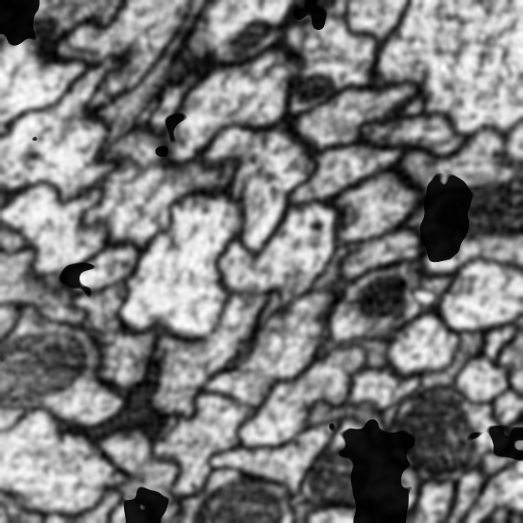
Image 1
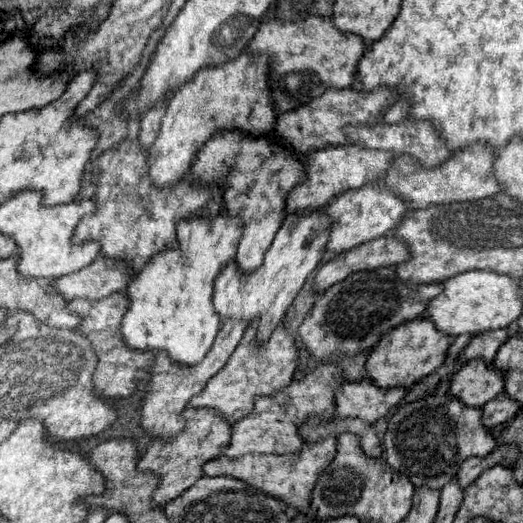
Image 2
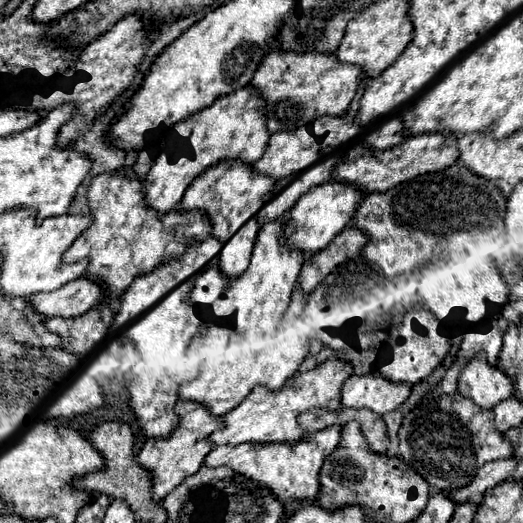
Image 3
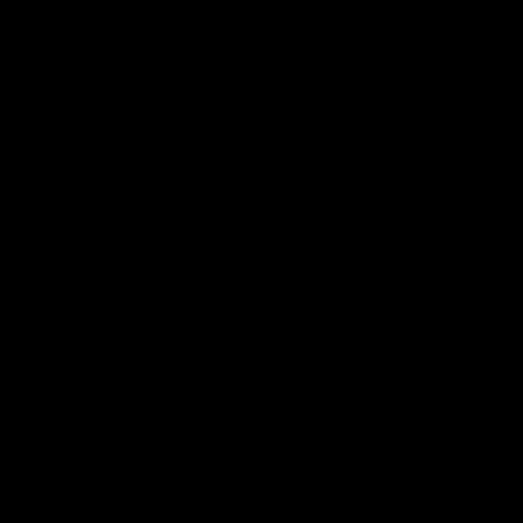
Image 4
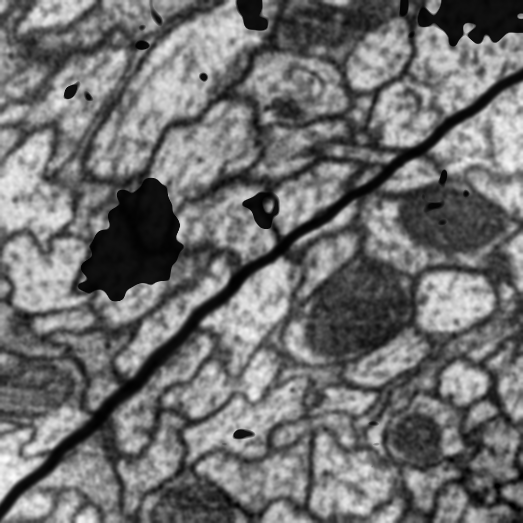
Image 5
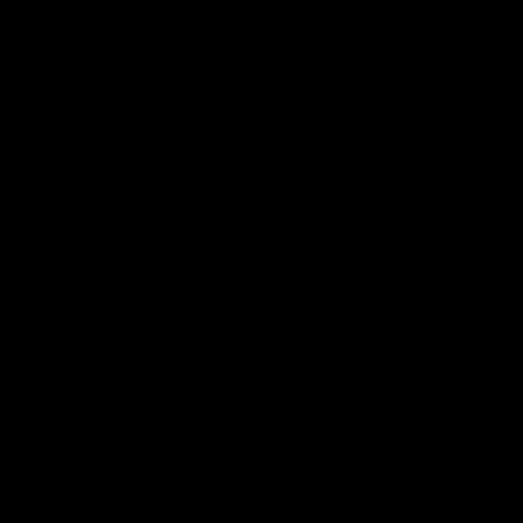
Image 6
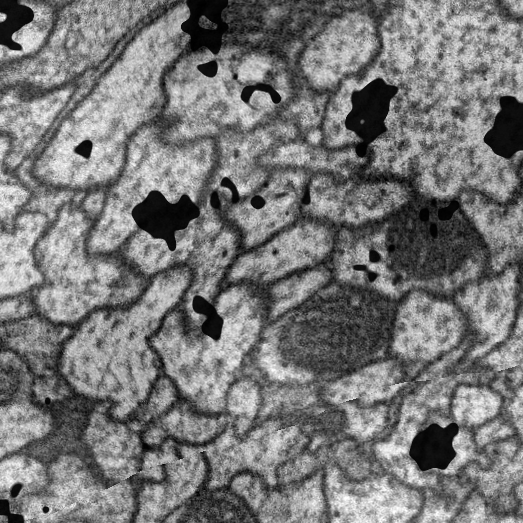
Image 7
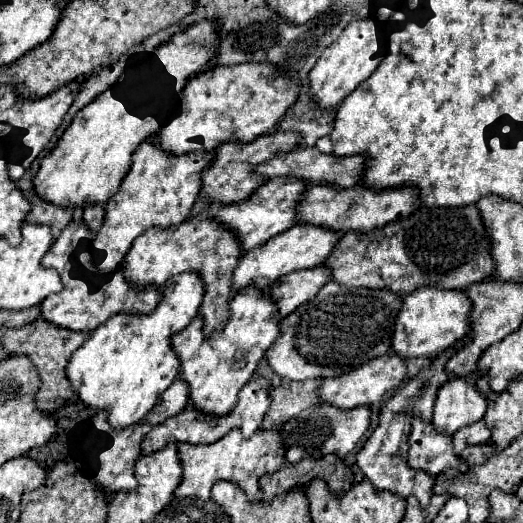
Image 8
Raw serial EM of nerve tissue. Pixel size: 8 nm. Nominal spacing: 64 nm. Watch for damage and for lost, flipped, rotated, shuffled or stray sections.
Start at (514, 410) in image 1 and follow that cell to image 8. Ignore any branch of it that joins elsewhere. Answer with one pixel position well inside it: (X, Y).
(476, 434)

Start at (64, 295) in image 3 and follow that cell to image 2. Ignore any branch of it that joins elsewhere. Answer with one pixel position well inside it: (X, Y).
(107, 277)

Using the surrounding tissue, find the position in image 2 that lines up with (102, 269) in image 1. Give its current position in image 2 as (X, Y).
(106, 273)

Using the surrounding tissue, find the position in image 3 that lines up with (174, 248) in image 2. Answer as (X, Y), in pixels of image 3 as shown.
(170, 254)

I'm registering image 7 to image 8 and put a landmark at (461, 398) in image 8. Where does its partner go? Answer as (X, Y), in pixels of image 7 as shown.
(475, 401)

